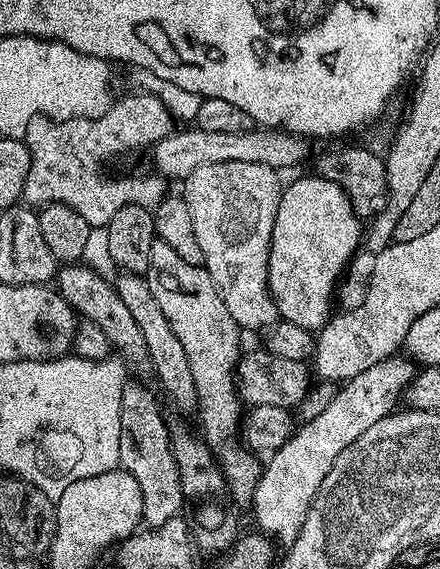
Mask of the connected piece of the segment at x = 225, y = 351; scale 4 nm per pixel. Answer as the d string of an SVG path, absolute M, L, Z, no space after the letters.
M157 240L152 244L152 260L148 260L144 277L148 288L152 288L152 296L156 296L156 304L160 304L168 324L172 324L172 332L176 332L188 355L188 365L196 379L198 410L202 414L201 437L216 452L231 499L239 507L249 507L262 476L263 463L258 462L259 455L245 445L233 446L226 442L226 438L232 437L237 430L239 433L244 418L244 403L236 381L238 363L244 353L240 327L232 320L232 312L224 308L224 300L205 266L180 260L170 245Z

